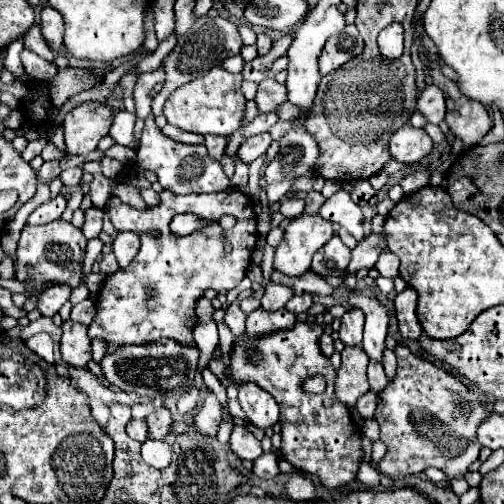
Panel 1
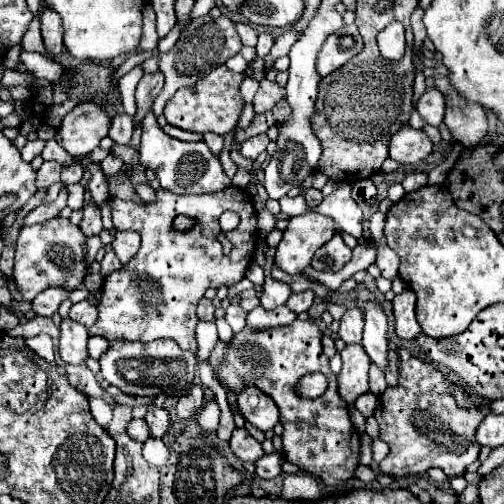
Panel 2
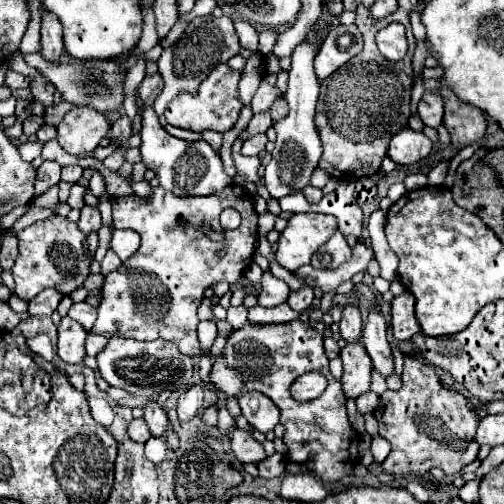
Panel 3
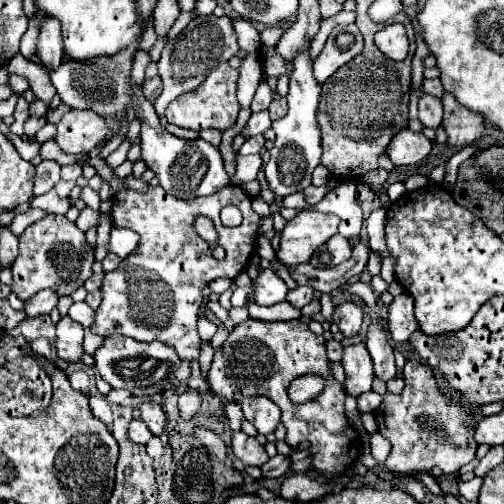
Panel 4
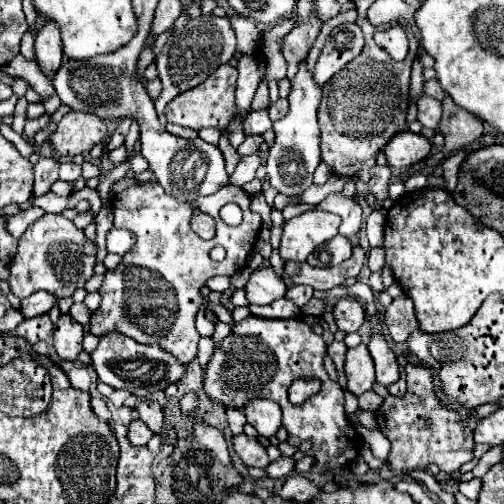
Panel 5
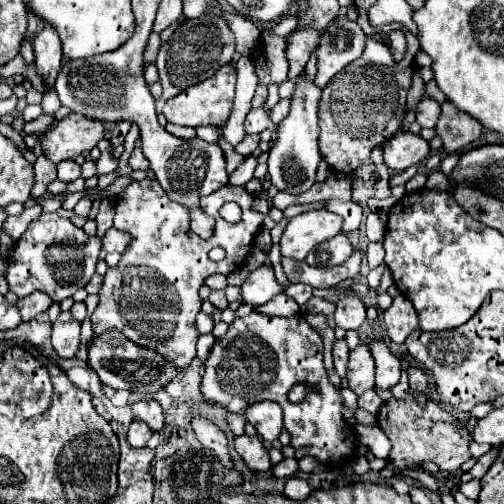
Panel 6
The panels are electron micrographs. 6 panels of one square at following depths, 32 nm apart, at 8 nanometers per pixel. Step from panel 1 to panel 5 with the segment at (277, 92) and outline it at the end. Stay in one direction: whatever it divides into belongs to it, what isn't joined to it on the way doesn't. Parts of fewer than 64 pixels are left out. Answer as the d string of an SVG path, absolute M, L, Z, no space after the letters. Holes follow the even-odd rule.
M260 82L252 100L252 110L260 110L260 108L268 108L268 86L264 82Z

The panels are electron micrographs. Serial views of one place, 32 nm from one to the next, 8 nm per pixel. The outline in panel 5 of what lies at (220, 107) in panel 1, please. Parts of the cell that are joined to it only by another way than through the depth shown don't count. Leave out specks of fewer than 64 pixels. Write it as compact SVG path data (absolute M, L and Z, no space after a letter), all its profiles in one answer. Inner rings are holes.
M230 64L220 66L210 78L206 78L202 84L198 84L196 88L190 88L186 92L182 92L180 96L176 96L172 102L166 104L164 108L164 116L168 118L168 122L178 124L178 126L186 126L186 128L218 128L224 130L230 122L230 118L234 116L234 90L236 90L236 68L232 68Z

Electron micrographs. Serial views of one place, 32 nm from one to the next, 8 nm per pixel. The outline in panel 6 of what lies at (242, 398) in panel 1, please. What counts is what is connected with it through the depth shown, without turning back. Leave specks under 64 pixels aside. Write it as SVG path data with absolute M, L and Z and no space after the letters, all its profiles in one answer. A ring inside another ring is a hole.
M264 400L256 402L246 410L248 422L258 430L258 436L266 442L274 442L280 438L284 430L284 420L282 420L282 408L276 402Z

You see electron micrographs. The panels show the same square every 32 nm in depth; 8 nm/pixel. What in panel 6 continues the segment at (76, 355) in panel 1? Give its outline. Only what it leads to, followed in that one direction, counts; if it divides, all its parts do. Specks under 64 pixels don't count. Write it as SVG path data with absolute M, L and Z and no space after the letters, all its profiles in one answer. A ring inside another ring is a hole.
M60 312L52 326L52 346L60 358L74 358L80 346L80 322L70 312Z

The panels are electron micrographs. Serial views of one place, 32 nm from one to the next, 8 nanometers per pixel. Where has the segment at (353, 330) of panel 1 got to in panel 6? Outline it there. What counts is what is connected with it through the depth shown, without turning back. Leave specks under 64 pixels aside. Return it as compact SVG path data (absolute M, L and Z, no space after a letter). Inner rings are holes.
M356 294L342 296L336 304L334 320L336 320L336 326L344 330L358 330L366 320L366 306L362 298Z

